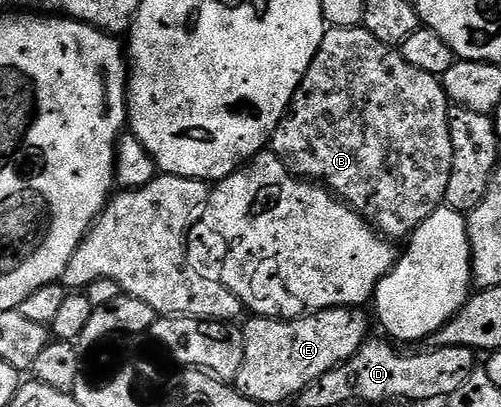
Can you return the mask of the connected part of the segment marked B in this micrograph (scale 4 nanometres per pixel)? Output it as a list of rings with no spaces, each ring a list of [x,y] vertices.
[[[332,27],[324,33],[319,52],[313,57],[301,85],[295,90],[286,115],[277,125],[275,132],[271,134],[269,147],[292,175],[326,187],[328,191],[342,199],[348,207],[353,208],[362,219],[367,220],[380,235],[391,241],[396,241],[395,239],[403,241],[419,228],[421,221],[425,221],[425,217],[429,217],[429,213],[444,206],[445,189],[449,189],[449,173],[453,169],[453,141],[449,137],[448,110],[449,100],[440,76],[424,73],[422,69],[409,65],[409,61],[405,61],[405,57],[399,54],[396,48],[386,47],[364,27],[354,27],[353,29]]]

